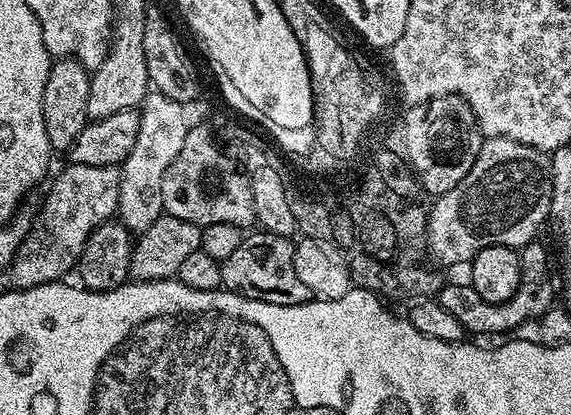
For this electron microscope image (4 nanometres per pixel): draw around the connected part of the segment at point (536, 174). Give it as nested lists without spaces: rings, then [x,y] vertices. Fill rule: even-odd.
[[[491,136],[482,143],[481,154],[483,157],[483,166],[467,170],[467,178],[463,178],[463,182],[459,182],[459,186],[455,186],[451,190],[443,193],[442,196],[436,197],[432,201],[429,209],[429,252],[431,253],[432,259],[434,256],[441,264],[468,265],[475,258],[475,254],[479,254],[479,250],[487,250],[487,246],[507,246],[508,248],[520,250],[525,245],[532,244],[538,239],[537,231],[544,224],[546,227],[547,221],[550,219],[550,208],[552,206],[552,162],[550,153],[540,152],[537,148],[527,146],[523,142],[515,142],[511,138]]]

